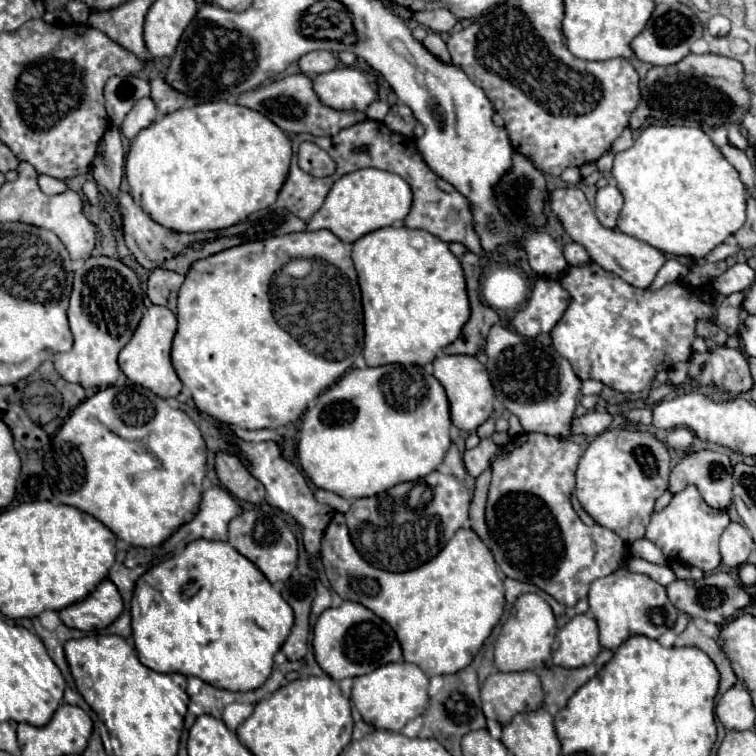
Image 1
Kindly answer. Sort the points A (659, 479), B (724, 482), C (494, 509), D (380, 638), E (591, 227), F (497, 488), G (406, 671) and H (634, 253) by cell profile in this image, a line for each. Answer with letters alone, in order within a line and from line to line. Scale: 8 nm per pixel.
A
B
C F
D
E H
G

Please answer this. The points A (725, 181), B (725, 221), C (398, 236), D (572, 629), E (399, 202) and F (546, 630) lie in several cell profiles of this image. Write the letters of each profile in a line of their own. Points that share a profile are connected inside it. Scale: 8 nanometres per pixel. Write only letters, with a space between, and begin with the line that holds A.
A B
C
D
E
F

